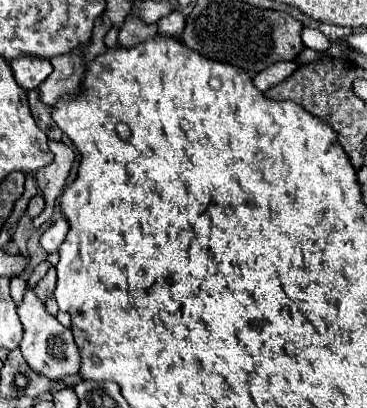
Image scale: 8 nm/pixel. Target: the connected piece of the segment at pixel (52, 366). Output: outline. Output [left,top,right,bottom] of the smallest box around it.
[18,287,80,381]

